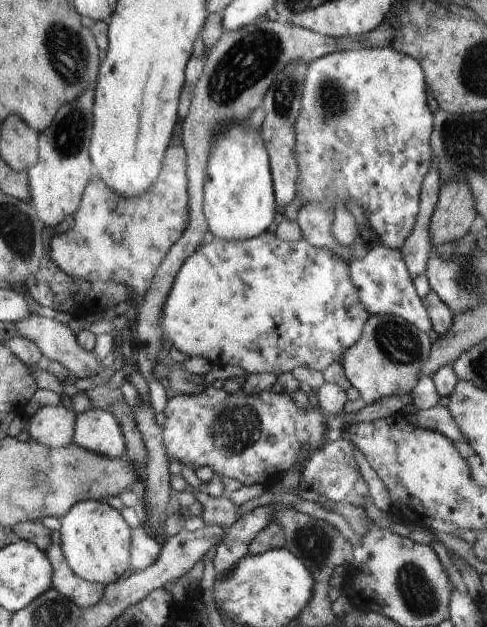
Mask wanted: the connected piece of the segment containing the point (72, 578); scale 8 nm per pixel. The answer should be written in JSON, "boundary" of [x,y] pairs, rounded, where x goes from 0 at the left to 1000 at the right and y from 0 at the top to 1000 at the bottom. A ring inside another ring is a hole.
{"boundary":[[[109,866],[92,880],[111,904],[109,938],[152,959],[168,973],[201,963],[203,957],[211,955],[211,930],[187,930],[162,920],[144,904],[127,869]]]}

